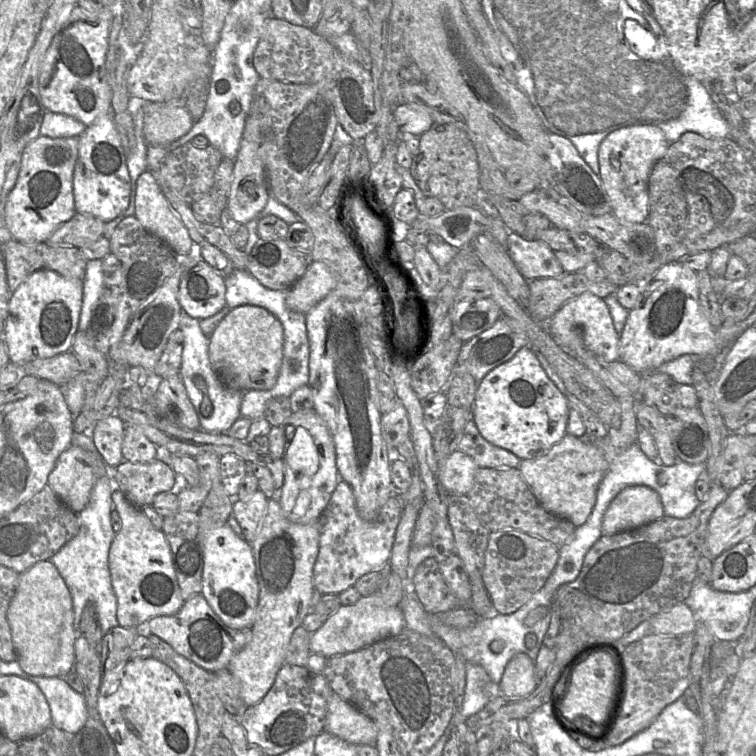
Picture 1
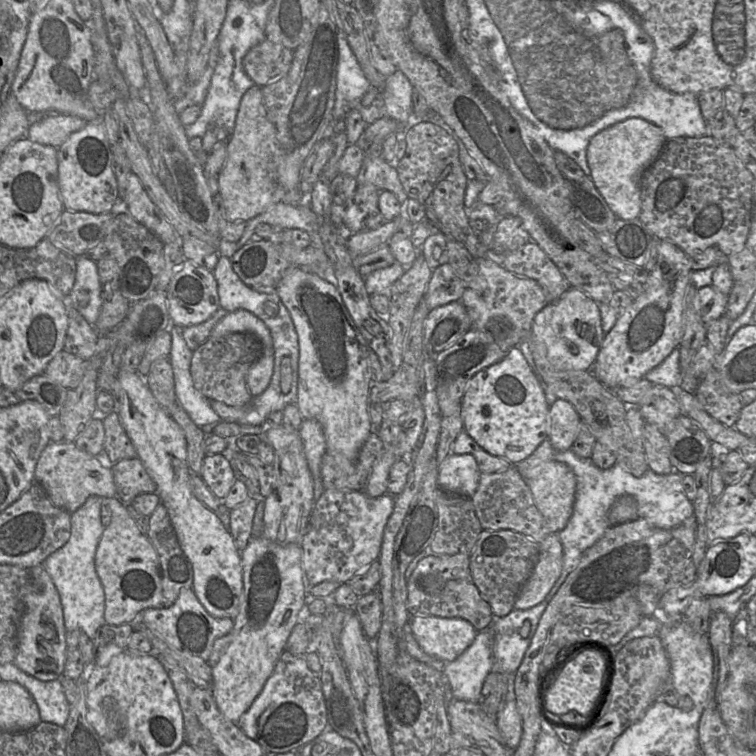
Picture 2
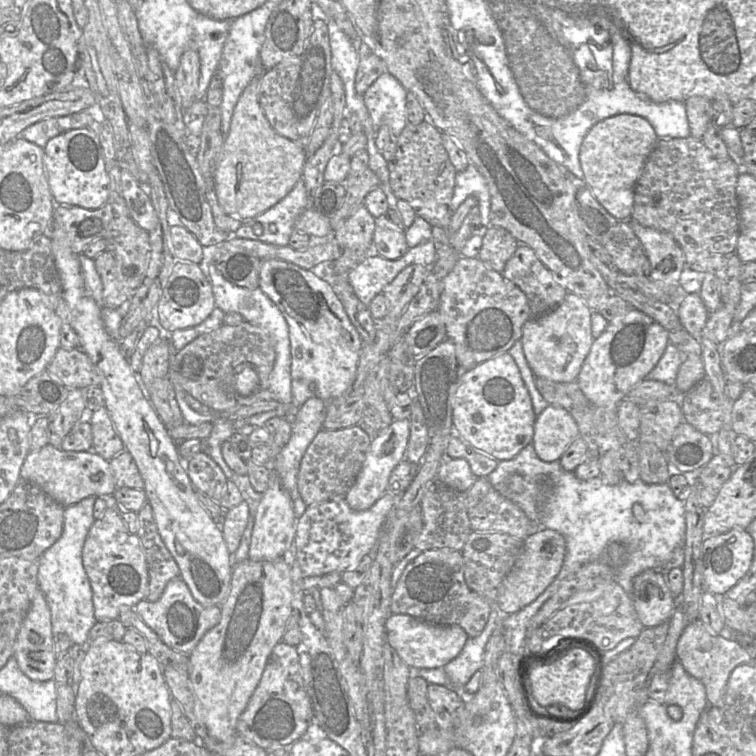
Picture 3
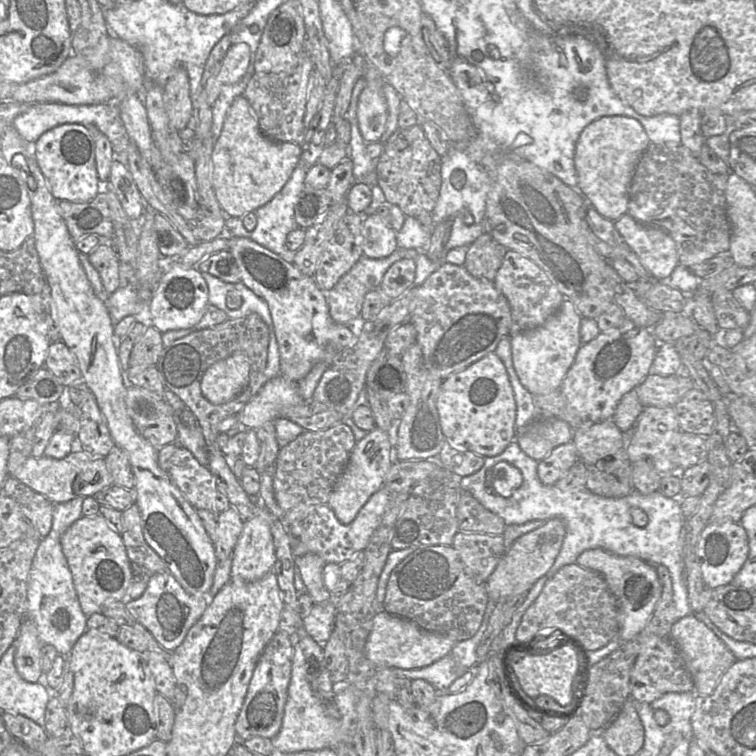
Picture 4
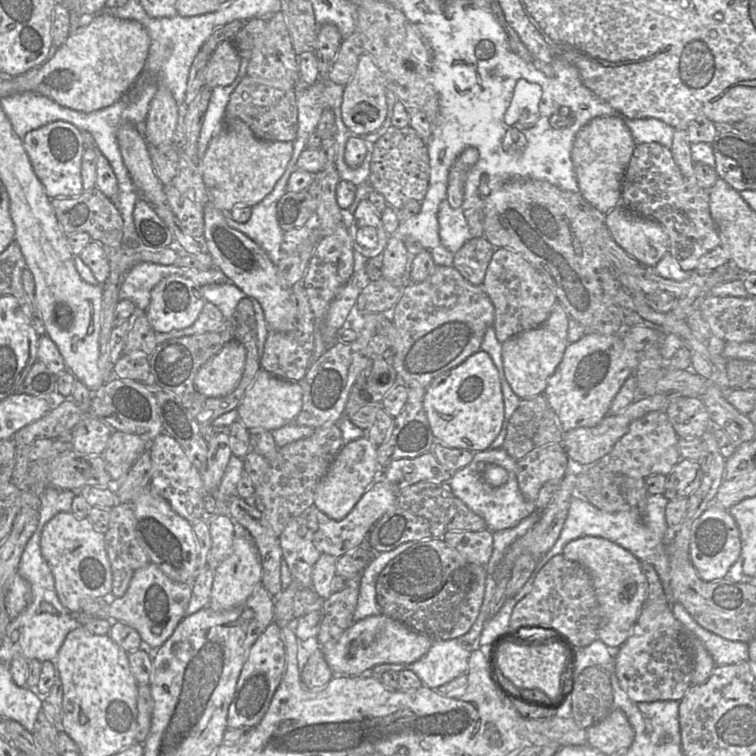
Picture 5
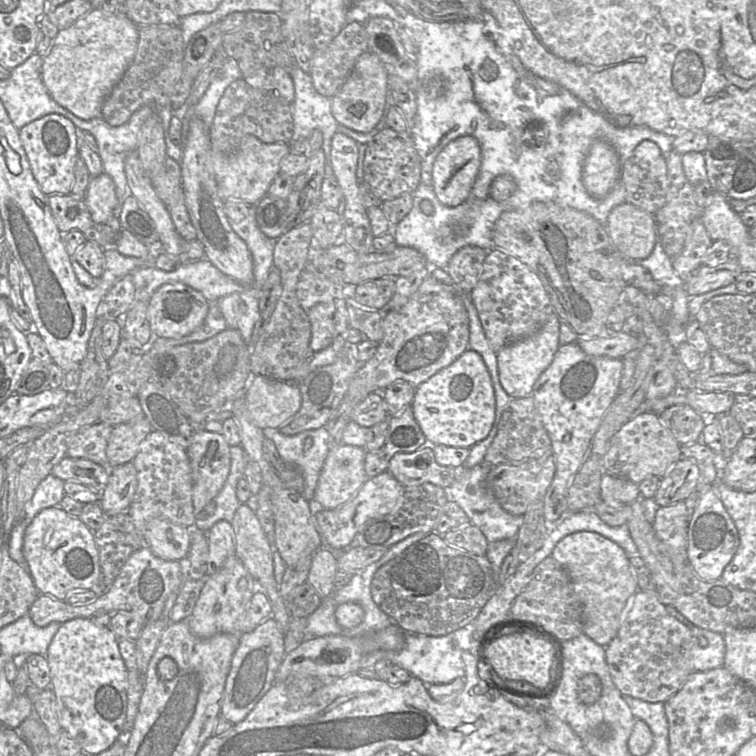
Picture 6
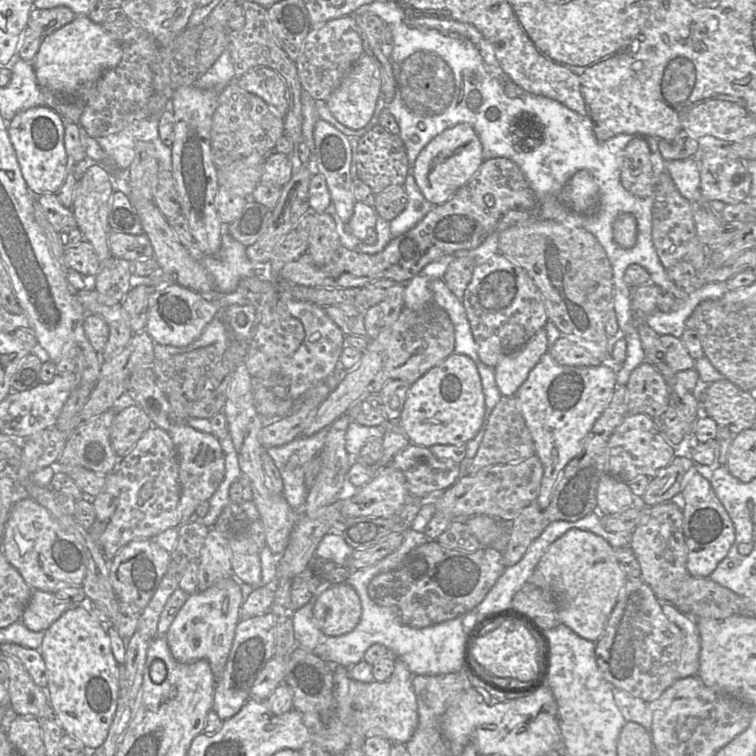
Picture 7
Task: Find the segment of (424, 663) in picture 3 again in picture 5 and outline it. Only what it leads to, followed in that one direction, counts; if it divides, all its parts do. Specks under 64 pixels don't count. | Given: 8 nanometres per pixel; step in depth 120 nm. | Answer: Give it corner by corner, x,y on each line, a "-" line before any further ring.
380,614
354,622
332,645
322,645
322,651
334,675
358,676
379,664
415,662
428,652
433,642
430,637

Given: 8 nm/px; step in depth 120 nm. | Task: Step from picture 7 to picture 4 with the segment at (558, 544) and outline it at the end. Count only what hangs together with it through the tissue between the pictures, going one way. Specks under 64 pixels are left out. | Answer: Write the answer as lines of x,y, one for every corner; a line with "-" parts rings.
601,548
582,552
576,563
596,571
606,581
620,614
619,638
628,642
646,627
661,596
661,583
655,565
633,556
619,556

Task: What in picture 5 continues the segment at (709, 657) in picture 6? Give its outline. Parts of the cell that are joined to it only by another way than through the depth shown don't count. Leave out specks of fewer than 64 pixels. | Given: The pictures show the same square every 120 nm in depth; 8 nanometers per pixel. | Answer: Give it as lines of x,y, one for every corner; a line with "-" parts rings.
679,603
671,607
675,618
681,623
690,637
702,642
713,658
716,666
739,664
749,661
748,644
727,640
701,627

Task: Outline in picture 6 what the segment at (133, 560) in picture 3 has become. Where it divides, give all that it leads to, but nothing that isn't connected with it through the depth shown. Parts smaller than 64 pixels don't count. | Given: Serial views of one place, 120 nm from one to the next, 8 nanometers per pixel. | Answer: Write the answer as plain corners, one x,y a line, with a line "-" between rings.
60,506
45,508
33,518
25,529
22,550
27,571
41,594
64,601
71,590
92,590
100,596
108,589
102,584
94,532

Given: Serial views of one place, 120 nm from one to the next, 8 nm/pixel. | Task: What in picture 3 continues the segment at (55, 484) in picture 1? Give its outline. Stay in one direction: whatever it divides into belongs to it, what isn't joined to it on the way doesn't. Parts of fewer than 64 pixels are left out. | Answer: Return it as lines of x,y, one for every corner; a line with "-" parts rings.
46,445
38,451
29,452
20,469
20,480
27,480
38,485
48,496
58,502
63,507
68,507
78,503
82,499
90,496
101,497
112,495
117,488
109,461
90,451
64,451
60,447

